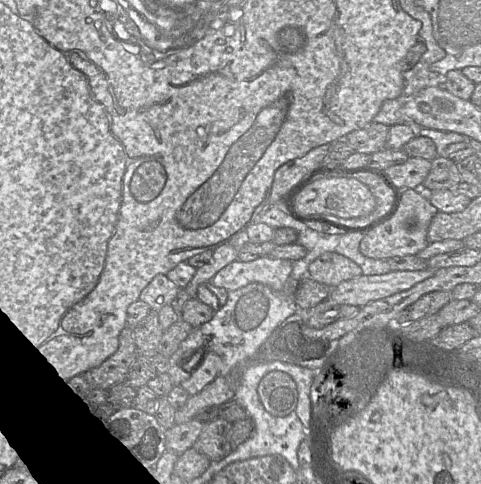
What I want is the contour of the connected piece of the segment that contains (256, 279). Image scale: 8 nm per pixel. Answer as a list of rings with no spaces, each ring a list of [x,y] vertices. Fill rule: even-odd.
[[[260,256],[248,262],[237,259],[218,271],[210,281],[227,291],[250,283],[262,283],[273,290],[282,291],[291,272],[291,260]]]

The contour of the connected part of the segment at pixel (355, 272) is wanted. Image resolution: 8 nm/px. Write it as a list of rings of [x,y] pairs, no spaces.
[[[324,252],[308,266],[311,279],[336,287],[341,282],[360,276],[358,264],[337,252]]]

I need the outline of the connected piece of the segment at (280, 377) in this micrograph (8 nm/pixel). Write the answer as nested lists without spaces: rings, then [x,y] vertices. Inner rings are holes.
[[[285,372],[267,373],[260,380],[257,391],[265,410],[274,416],[284,417],[296,409],[297,386],[293,378]]]

